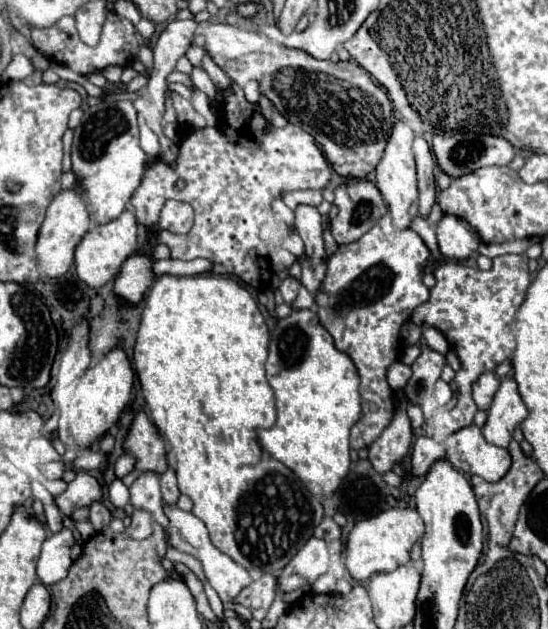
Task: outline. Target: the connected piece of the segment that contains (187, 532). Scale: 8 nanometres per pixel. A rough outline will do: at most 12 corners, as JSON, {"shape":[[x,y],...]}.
{"shape":[[163,504],[167,542],[193,554],[223,602],[251,582],[247,570],[217,550],[203,520]]}

